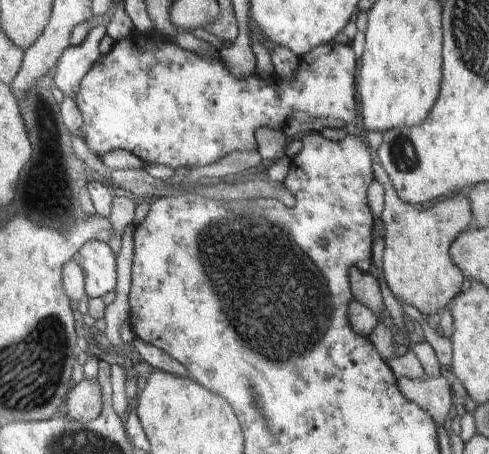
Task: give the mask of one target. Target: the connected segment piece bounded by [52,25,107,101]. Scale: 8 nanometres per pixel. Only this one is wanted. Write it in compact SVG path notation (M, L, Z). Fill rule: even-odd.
M93 27L80 45L70 47L61 56L60 63L52 73L53 84L73 101L77 98L76 92L79 91L83 78L100 60L99 42L106 34L107 27Z

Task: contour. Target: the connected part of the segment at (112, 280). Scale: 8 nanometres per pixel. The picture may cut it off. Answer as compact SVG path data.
M95 240L85 244L76 256L86 276L86 292L89 298L101 298L116 290L118 264L108 243Z

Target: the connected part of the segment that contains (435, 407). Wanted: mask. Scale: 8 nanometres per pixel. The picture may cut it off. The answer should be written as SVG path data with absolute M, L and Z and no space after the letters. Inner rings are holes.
M441 374L437 378L422 376L411 380L401 377L396 379L396 385L402 395L422 408L435 424L443 424L452 404L452 389L446 377Z

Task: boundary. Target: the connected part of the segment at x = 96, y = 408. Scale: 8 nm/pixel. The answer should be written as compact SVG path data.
M83 379L69 392L66 400L64 413L73 422L89 424L97 420L102 413L104 400L102 397L102 386L97 380Z

